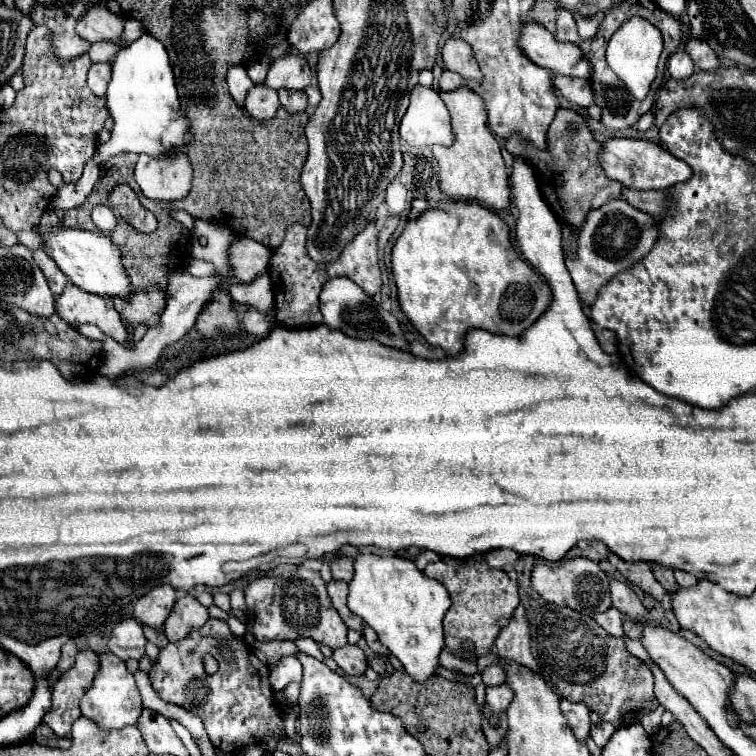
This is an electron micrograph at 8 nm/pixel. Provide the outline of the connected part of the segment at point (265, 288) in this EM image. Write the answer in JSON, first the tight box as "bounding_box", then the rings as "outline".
{"bounding_box":[229,275,277,327],"outline":[[[259,275],[253,283],[229,285],[229,295],[233,297],[233,301],[243,303],[247,307],[255,307],[259,313],[269,315],[271,327],[277,325],[275,315],[273,315],[273,287],[267,275]]]}

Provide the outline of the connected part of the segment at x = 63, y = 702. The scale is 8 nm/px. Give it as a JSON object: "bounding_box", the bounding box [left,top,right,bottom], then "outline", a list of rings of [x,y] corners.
{"bounding_box":[43,649,99,737],"outline":[[[87,649],[77,653],[75,665],[65,671],[53,685],[53,705],[43,717],[45,725],[49,725],[55,735],[69,737],[71,725],[77,717],[81,717],[79,701],[87,693],[99,671],[99,657]]]}

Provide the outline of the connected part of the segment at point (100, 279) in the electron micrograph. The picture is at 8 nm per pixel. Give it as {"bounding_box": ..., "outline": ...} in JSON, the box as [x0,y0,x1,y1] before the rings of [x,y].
{"bounding_box":[41,227,131,299],"outline":[[[51,227],[47,233],[41,233],[43,249],[45,253],[57,263],[57,267],[71,279],[77,287],[83,291],[95,293],[95,295],[107,295],[107,297],[121,297],[127,299],[131,293],[131,285],[127,279],[127,273],[121,265],[121,251],[117,245],[101,233],[93,231],[81,231],[81,229],[69,229],[69,227]]]}

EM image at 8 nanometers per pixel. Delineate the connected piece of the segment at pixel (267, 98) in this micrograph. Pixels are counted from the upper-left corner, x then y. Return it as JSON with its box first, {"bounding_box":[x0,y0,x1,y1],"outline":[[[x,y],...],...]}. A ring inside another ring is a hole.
{"bounding_box":[245,83,279,121],"outline":[[[259,83],[255,85],[249,93],[247,93],[247,99],[245,99],[245,109],[249,115],[265,121],[265,119],[271,119],[275,117],[275,111],[279,107],[279,99],[277,99],[277,91],[275,89],[269,89],[267,85]]]}

